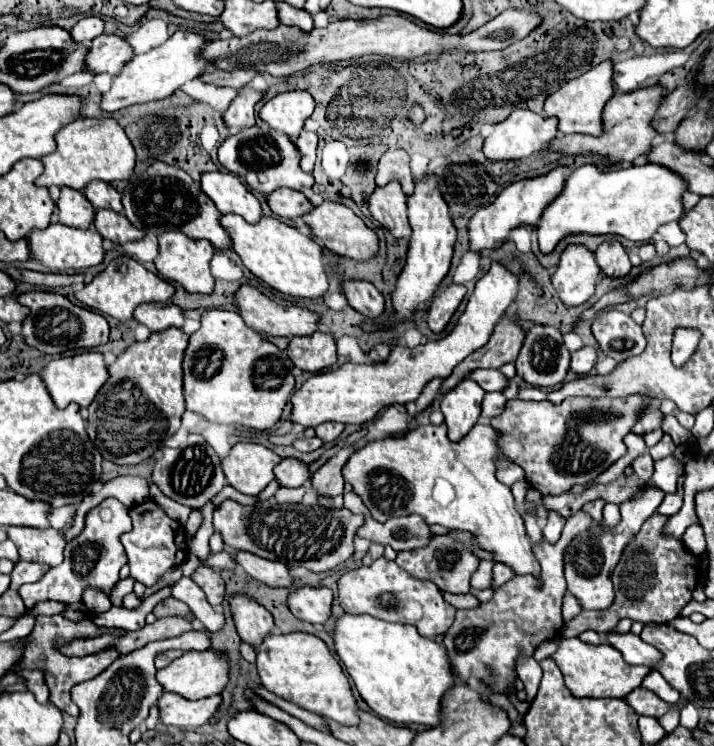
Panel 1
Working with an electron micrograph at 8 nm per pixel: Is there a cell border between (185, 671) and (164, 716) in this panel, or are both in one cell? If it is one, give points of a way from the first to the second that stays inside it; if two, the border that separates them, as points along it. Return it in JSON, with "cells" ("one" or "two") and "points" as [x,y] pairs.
{"cells":"two","points":[[165,692],[172,692],[174,695],[182,696],[182,699],[187,700],[200,700],[201,698],[208,698],[209,696],[220,695]]}

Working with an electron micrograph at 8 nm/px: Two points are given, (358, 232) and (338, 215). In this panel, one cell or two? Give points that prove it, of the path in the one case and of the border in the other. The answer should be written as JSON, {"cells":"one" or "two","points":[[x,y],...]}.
{"cells":"one","points":[[351,220]]}

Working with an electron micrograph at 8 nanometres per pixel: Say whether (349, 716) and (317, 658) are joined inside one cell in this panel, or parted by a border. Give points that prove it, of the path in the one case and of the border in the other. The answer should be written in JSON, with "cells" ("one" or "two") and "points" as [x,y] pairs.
{"cells":"one","points":[[334,706]]}

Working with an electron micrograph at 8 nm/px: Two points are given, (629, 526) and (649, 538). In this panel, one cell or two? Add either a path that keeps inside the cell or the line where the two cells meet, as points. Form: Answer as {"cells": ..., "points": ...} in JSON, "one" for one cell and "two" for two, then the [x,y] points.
{"cells":"two","points":[[612,581],[612,573],[620,560],[625,546],[633,539],[637,532],[640,532],[643,522],[657,513]]}

